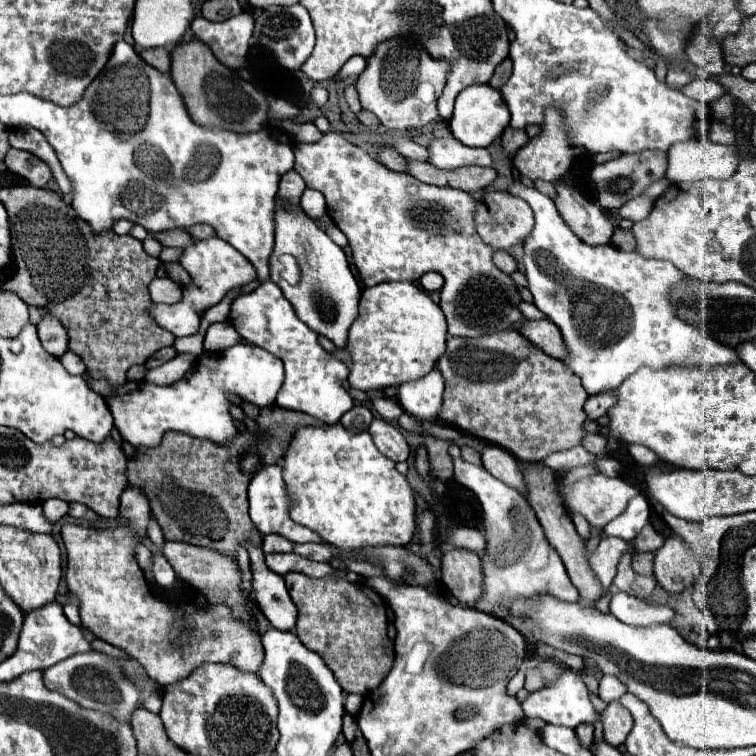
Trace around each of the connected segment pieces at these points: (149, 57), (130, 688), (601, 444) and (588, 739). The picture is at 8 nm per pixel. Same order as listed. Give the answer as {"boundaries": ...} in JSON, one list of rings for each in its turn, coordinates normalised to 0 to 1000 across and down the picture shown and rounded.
{"boundaries":[[[[194,65],[194,67],[187,67],[187,75],[192,78],[192,83],[197,83],[200,89],[205,89],[208,94],[224,97],[226,75],[224,75],[221,67],[216,67],[216,65]]],[[[118,861],[115,866],[97,866],[57,888],[57,903],[65,914],[81,917],[115,938],[128,938],[136,943],[147,943],[155,951],[171,954],[173,943],[184,935],[184,911],[176,901],[171,901],[160,882],[152,882],[142,866],[131,861]]],[[[774,575],[769,581],[769,589],[782,599],[782,602],[798,602],[803,581],[798,575]]],[[[782,959],[763,962],[761,970],[763,970],[763,978],[766,978],[766,983],[769,983],[771,988],[782,988],[782,983],[784,983],[784,962],[782,962]]]]}

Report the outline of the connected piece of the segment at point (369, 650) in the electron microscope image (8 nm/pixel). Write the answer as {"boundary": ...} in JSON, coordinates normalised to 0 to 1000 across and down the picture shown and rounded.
{"boundary":[[[382,758],[377,771],[396,808],[390,837],[398,851],[430,872],[456,917],[483,919],[499,911],[520,880],[520,851],[512,840],[512,806],[504,787],[480,771],[464,771],[443,761],[414,766]]]}

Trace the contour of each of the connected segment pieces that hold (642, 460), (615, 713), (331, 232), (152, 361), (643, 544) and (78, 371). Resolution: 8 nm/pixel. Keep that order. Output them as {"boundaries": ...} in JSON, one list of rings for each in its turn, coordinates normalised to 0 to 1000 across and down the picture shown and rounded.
{"boundaries":[[[[835,589],[832,591],[832,599],[851,618],[858,618],[858,615],[866,615],[869,612],[869,602],[861,594],[851,591],[851,589]]],[[[811,927],[795,943],[795,956],[798,956],[798,978],[811,988],[821,988],[837,962],[837,948],[827,935],[821,935],[819,927]]],[[[433,295],[430,308],[433,308],[433,311],[435,311],[435,313],[438,313],[438,316],[440,316],[440,319],[448,324],[448,327],[454,327],[454,329],[462,324],[462,321],[459,321],[459,313],[456,313],[456,311],[448,306],[448,303],[446,303],[440,295]]],[[[229,458],[216,460],[192,480],[192,485],[194,488],[210,485],[216,480],[220,480],[221,478],[229,475],[233,470],[234,470],[234,464],[230,462]]],[[[853,694],[848,700],[848,705],[837,713],[837,724],[840,729],[858,729],[864,731],[866,726],[872,726],[877,721],[877,710],[861,697],[861,694]]],[[[89,464],[89,467],[81,472],[81,480],[83,480],[83,485],[86,485],[94,496],[112,496],[112,480],[110,480],[107,472],[99,470],[97,464]]]]}

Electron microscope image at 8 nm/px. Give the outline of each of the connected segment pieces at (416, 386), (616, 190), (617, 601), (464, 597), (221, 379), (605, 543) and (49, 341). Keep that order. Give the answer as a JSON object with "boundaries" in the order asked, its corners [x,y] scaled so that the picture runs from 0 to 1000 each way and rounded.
{"boundaries":[[[[578,488],[552,504],[533,507],[525,520],[533,544],[560,562],[573,562],[581,554],[586,530],[586,499]]],[[[877,200],[829,202],[811,213],[798,216],[798,218],[787,218],[782,226],[782,242],[787,247],[787,258],[790,258],[790,266],[795,274],[819,276],[832,263],[851,258],[861,242],[874,239],[880,234],[880,226],[882,226],[882,202],[877,202]]],[[[811,782],[808,813],[813,813],[824,824],[832,824],[840,829],[856,829],[869,824],[885,824],[890,819],[890,806],[856,800],[856,798],[848,798],[848,792],[843,790],[835,790],[821,782]]],[[[594,724],[583,739],[583,769],[610,798],[626,798],[636,790],[636,742],[628,729]]],[[[329,454],[298,462],[295,470],[290,470],[287,475],[287,485],[282,488],[261,478],[242,496],[242,501],[218,512],[173,504],[168,504],[163,512],[147,512],[136,501],[118,504],[120,515],[136,522],[136,528],[142,530],[160,578],[179,591],[181,589],[208,591],[213,586],[216,573],[234,567],[231,562],[242,562],[242,573],[255,575],[258,581],[276,581],[287,589],[300,589],[316,573],[306,552],[303,522],[316,522],[319,528],[335,536],[356,538],[361,536],[372,507],[374,507],[372,475]]],[[[798,710],[792,724],[779,734],[779,750],[787,758],[787,763],[792,766],[792,771],[798,774],[798,782],[806,782],[806,776],[813,766],[816,745],[819,745],[821,734],[829,729],[832,729],[832,718],[827,718],[824,713]]],[[[60,414],[49,430],[49,438],[52,438],[54,456],[60,459],[62,467],[81,472],[91,462],[91,454],[89,454],[91,443],[86,438],[86,430],[81,430],[81,425],[73,417]]]]}

